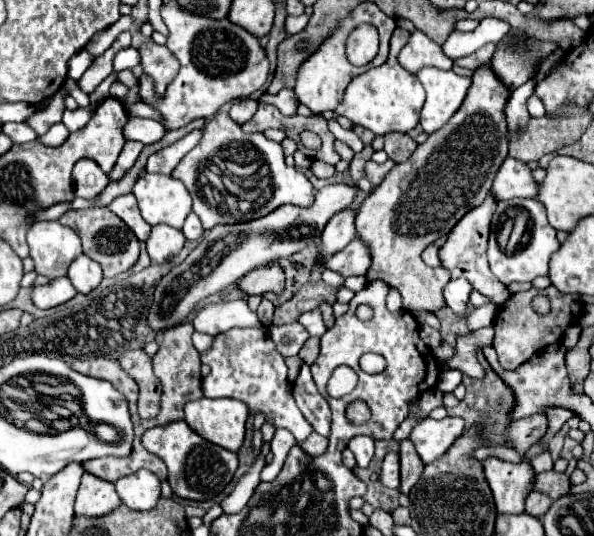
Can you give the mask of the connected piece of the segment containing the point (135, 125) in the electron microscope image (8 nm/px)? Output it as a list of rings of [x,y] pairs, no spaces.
[[[131,117],[127,121],[123,133],[125,133],[127,139],[135,139],[135,141],[141,141],[143,145],[151,145],[151,143],[157,143],[157,141],[163,139],[165,127],[159,121],[153,121],[153,119]]]

